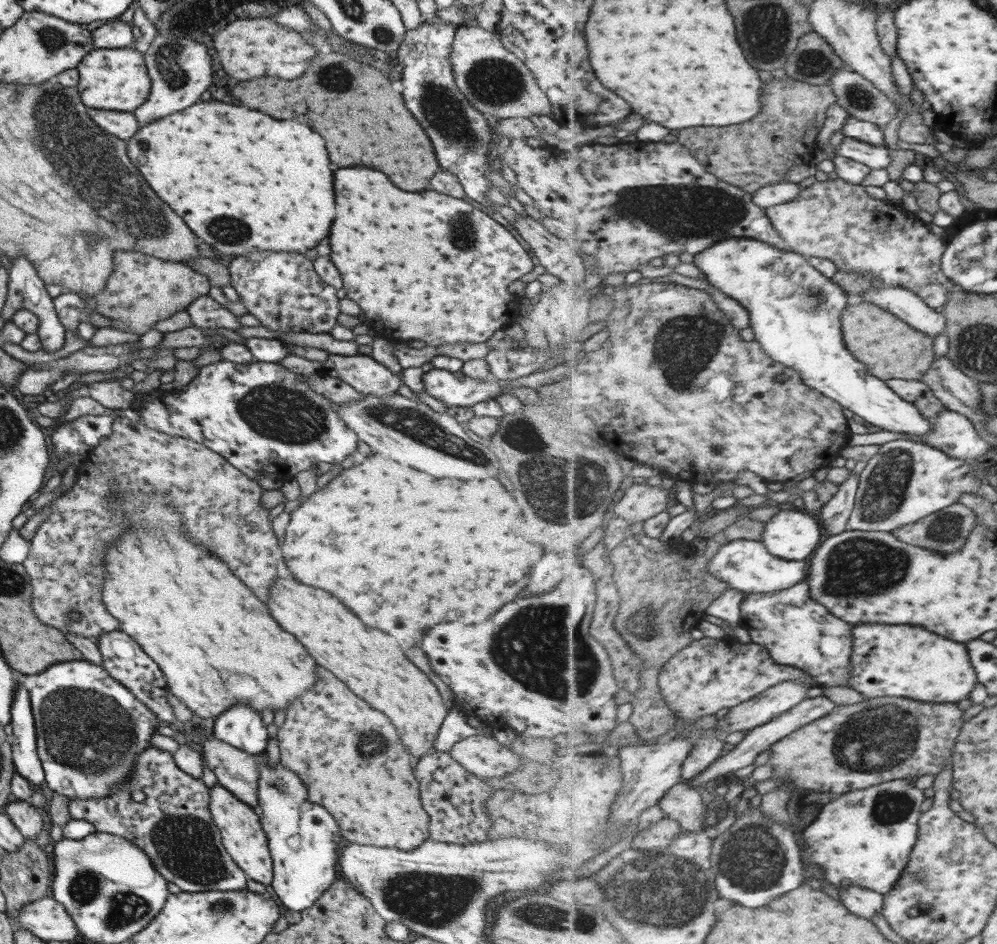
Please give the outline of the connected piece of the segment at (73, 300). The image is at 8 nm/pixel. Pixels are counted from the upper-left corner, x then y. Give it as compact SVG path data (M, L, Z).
M65 292L54 297L52 300L56 317L65 330L74 333L79 322L90 323L96 329L110 326L111 321L99 315L96 311L90 310L77 294Z

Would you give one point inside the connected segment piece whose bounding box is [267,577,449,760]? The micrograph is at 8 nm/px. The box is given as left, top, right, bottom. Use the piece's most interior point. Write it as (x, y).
(365, 660)

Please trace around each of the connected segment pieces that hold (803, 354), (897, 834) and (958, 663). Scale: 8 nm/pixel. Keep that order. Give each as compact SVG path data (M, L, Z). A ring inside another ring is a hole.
M741 237L726 238L718 242L697 254L693 263L705 274L712 287L738 300L749 311L751 329L763 350L775 362L799 372L811 389L839 402L853 414L882 430L921 436L921 442L925 436L932 434L933 421L927 420L918 406L896 394L883 379L869 374L865 364L861 364L861 361L853 356L853 352L846 345L841 320L849 295L833 279L816 270L809 263L809 258L797 252L778 249L759 239Z
M909 779L893 780L864 790L855 790L827 804L821 810L819 818L802 832L804 842L809 846L809 862L821 866L827 872L827 881L831 878L831 882L839 890L850 886L862 886L889 896L909 866L911 853L914 852L914 846L918 841L918 822L921 818L919 808L925 800L925 794L913 784Z
M854 625L852 671L848 686L865 699L905 697L921 702L957 703L971 694L978 674L965 644L943 638L921 626Z

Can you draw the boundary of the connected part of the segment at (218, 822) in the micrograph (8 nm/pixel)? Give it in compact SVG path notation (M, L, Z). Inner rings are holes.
M219 783L208 788L208 811L213 824L219 829L220 839L231 861L241 869L247 877L255 882L267 885L272 881L272 861L267 848L267 841L259 824L259 817L254 810L222 788Z

